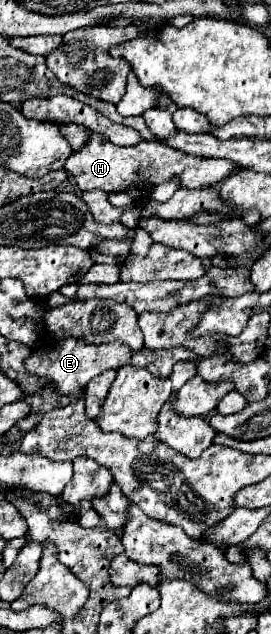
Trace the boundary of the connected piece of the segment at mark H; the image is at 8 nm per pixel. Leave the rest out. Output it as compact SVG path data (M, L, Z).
M91 133L83 149L73 151L67 157L65 169L69 171L71 177L75 177L77 187L81 191L101 189L105 193L121 193L137 183L159 185L173 177L181 177L181 185L189 189L217 185L229 177L229 173L233 171L233 163L227 159L205 159L205 157L187 155L159 141L153 141L153 143L139 141L133 147L121 147L121 145L113 145L109 139L101 137L99 133Z

